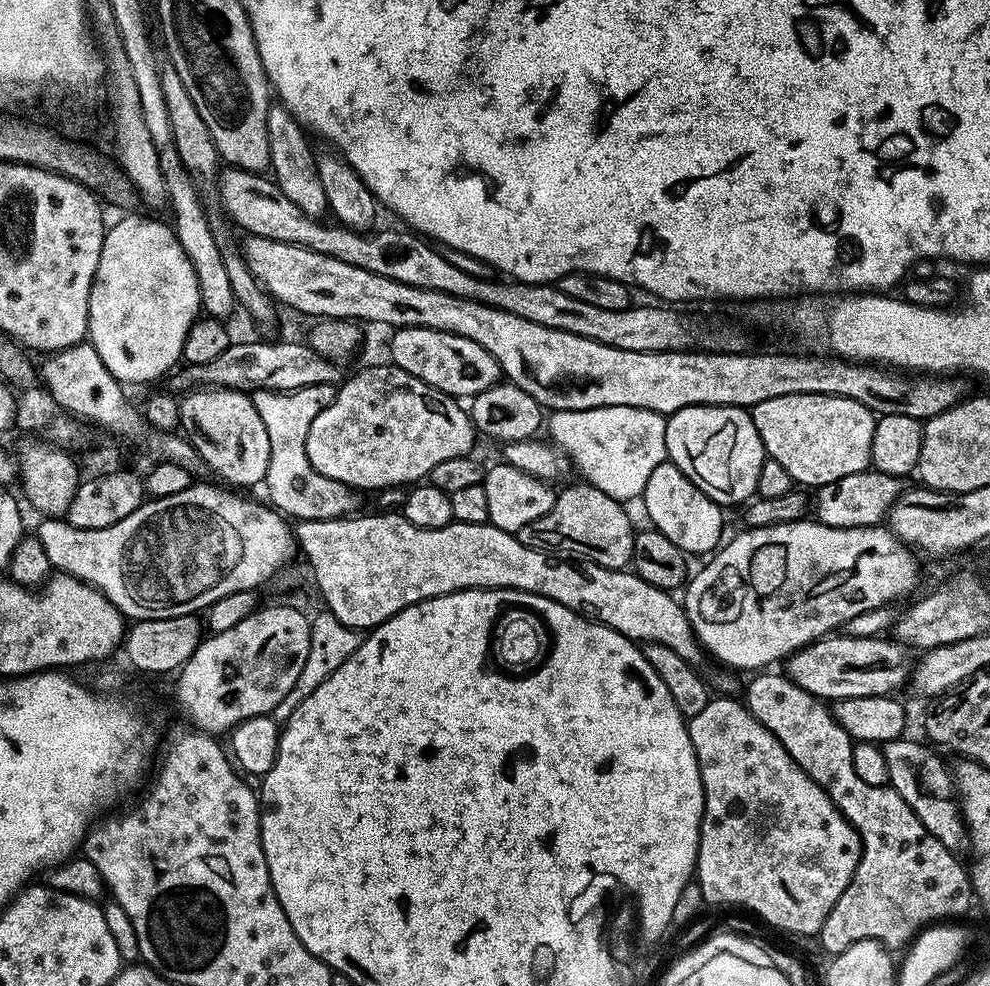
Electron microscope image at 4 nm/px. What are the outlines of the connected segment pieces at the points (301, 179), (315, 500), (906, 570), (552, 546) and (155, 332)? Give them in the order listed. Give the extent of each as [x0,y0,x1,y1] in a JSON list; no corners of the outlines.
[[266,102,328,217],[251,384,360,522],[682,518,920,670],[515,482,636,569],[87,216,202,386]]

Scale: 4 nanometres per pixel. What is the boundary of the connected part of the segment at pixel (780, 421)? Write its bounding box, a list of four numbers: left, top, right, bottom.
[750,394,877,486]

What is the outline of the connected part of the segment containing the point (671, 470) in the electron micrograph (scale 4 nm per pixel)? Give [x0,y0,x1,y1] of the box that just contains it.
[642,462,724,554]

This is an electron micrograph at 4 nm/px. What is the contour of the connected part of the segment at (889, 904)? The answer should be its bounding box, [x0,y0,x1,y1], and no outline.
[746,670,974,954]

